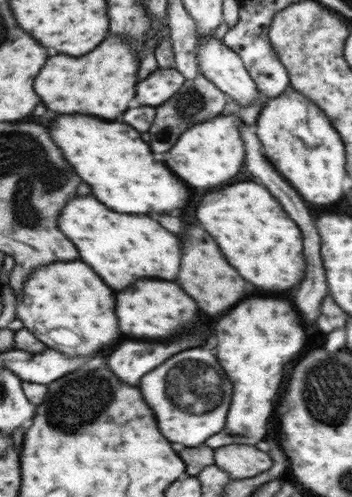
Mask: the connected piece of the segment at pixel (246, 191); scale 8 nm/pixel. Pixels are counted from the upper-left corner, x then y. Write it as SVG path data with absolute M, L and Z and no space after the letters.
M239 182L211 192L197 204L195 218L219 240L219 248L227 252L227 260L257 288L283 292L303 280L305 262L301 254L301 234L263 186Z

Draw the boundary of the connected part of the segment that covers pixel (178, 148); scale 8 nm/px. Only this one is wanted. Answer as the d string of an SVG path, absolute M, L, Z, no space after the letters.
M228 114L189 128L183 132L183 140L171 148L171 156L167 156L165 164L171 164L171 168L175 168L175 172L179 172L179 176L183 176L193 188L215 188L227 184L243 166L243 142L235 126L239 121L238 114Z

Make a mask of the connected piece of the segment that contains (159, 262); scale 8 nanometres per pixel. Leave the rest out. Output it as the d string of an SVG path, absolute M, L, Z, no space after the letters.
M81 196L67 204L67 212L63 212L63 232L79 244L83 262L91 264L91 268L95 268L95 272L99 272L99 276L103 276L115 290L125 290L141 278L175 280L179 272L181 250L179 240L173 234L147 216L111 212L93 196Z

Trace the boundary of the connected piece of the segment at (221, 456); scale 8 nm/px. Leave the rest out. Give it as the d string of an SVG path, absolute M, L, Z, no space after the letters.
M229 444L215 448L213 456L215 456L215 466L225 470L233 480L251 478L259 472L265 472L271 466L271 460L265 452L245 444Z

